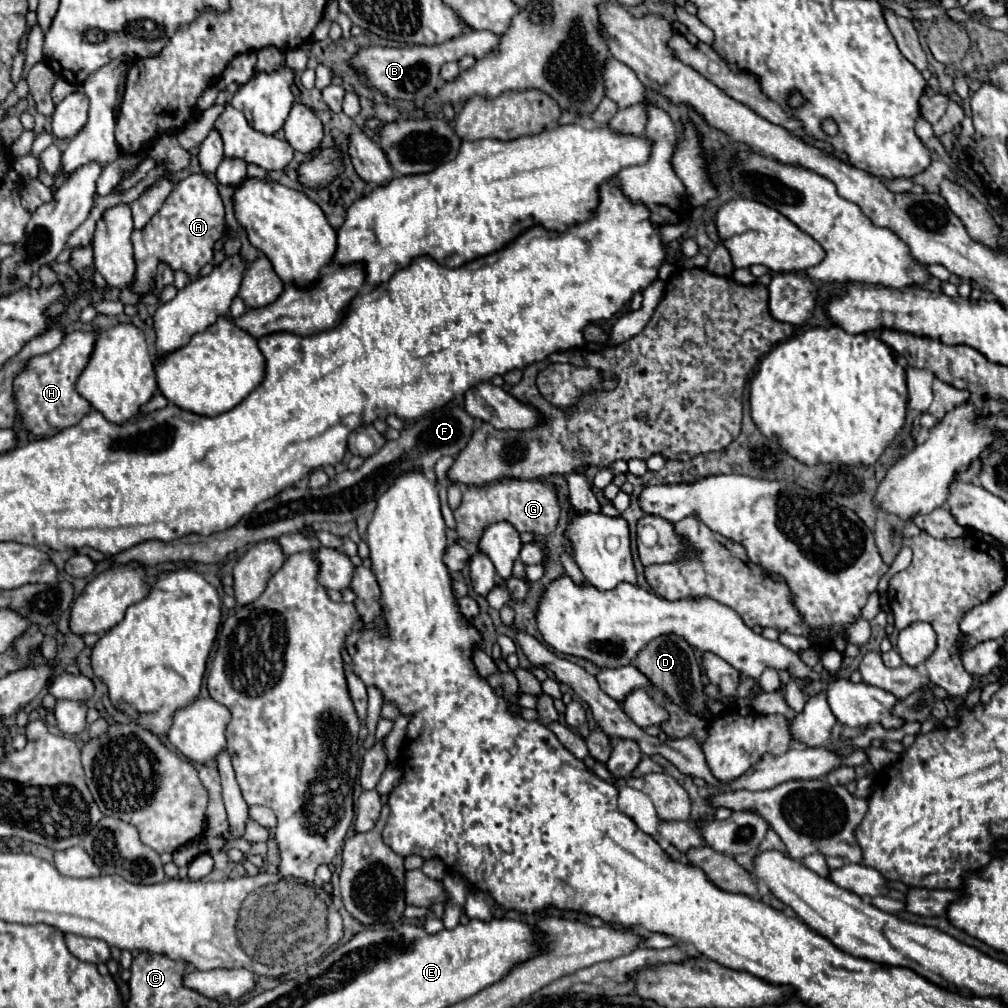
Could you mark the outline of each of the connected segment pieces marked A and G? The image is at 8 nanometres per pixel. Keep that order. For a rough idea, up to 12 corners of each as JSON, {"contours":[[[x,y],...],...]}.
{"contours":[[[206,174],[174,184],[132,232],[132,292],[160,262],[190,278],[224,236],[224,204]],[[540,480],[464,488],[456,532],[478,542],[506,520],[550,534],[560,518],[554,488]]]}

